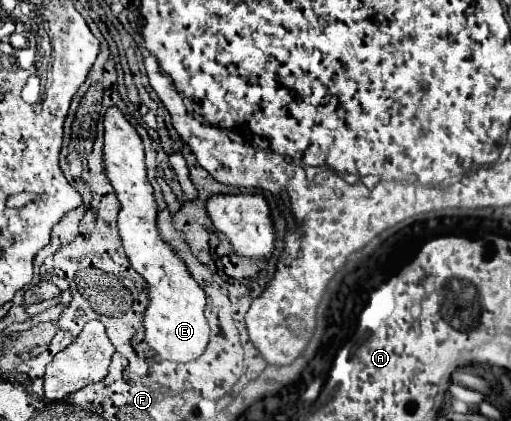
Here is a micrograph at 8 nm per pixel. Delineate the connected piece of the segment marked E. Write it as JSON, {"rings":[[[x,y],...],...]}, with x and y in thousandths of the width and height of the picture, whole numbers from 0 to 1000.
{"rings":[[[215,254],[204,273],[204,387],[207,387],[207,411],[211,425],[227,454],[227,468],[235,473],[235,511],[231,511],[231,539],[235,539],[235,563],[243,577],[243,596],[258,625],[258,634],[286,663],[294,682],[294,724],[282,743],[282,781],[286,781],[286,810],[290,819],[329,857],[344,862],[368,862],[384,848],[395,843],[395,834],[407,819],[411,800],[411,777],[399,753],[399,729],[403,729],[403,696],[399,686],[380,667],[372,644],[364,639],[364,625],[341,601],[341,591],[313,568],[313,544],[309,544],[309,496],[305,496],[305,473],[297,439],[286,420],[286,387],[282,387],[282,344],[270,321],[270,311],[254,297],[254,287],[243,278],[243,268],[231,254]]]}

